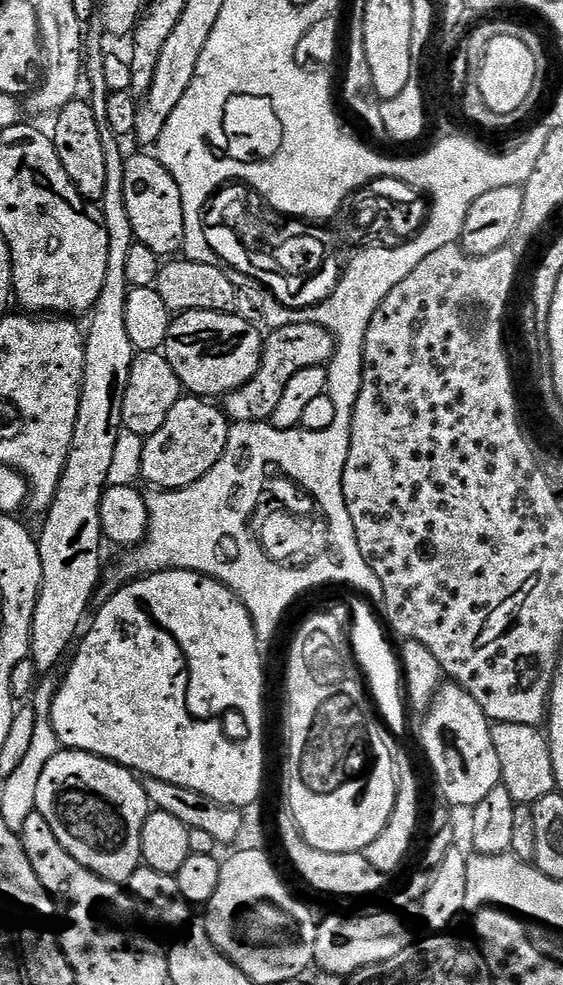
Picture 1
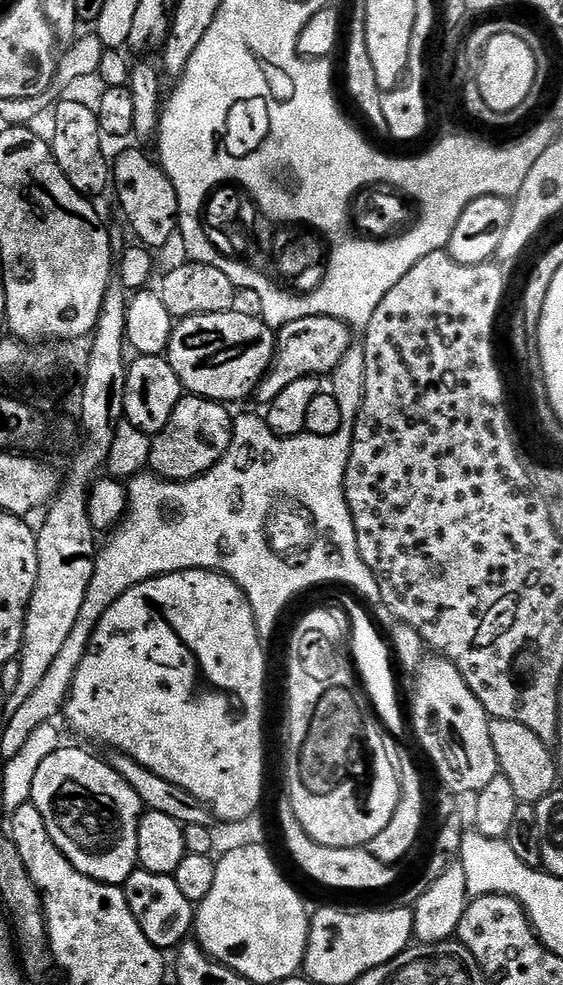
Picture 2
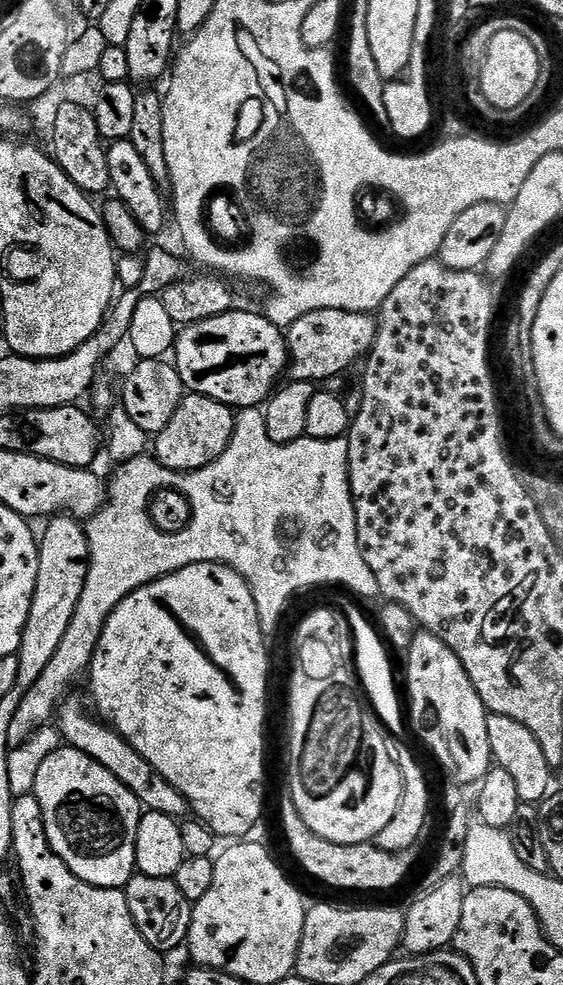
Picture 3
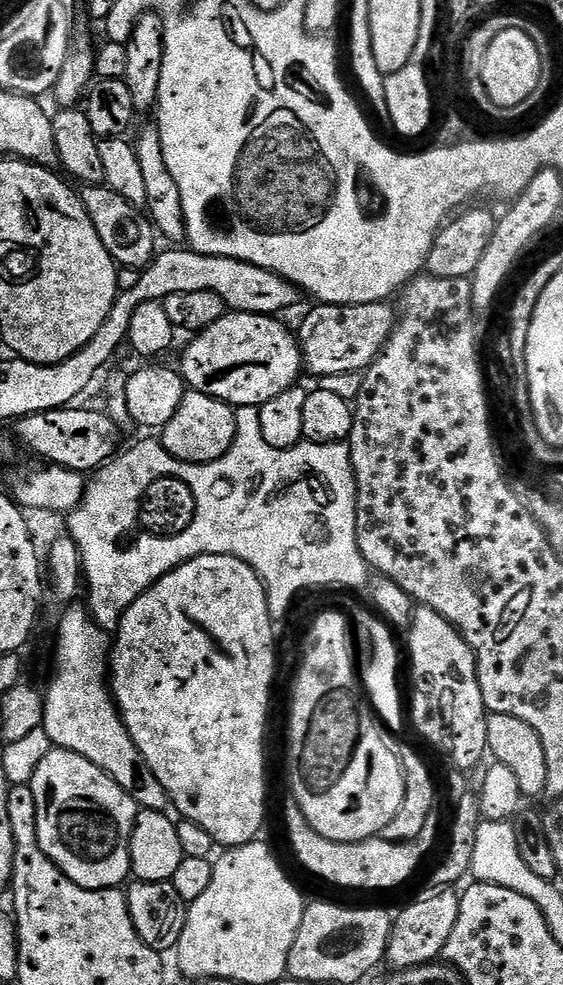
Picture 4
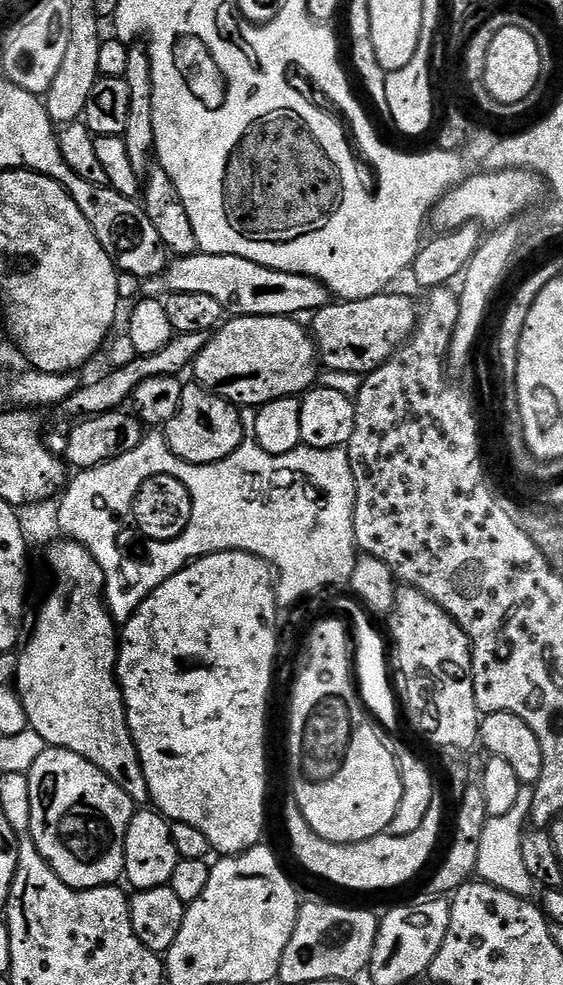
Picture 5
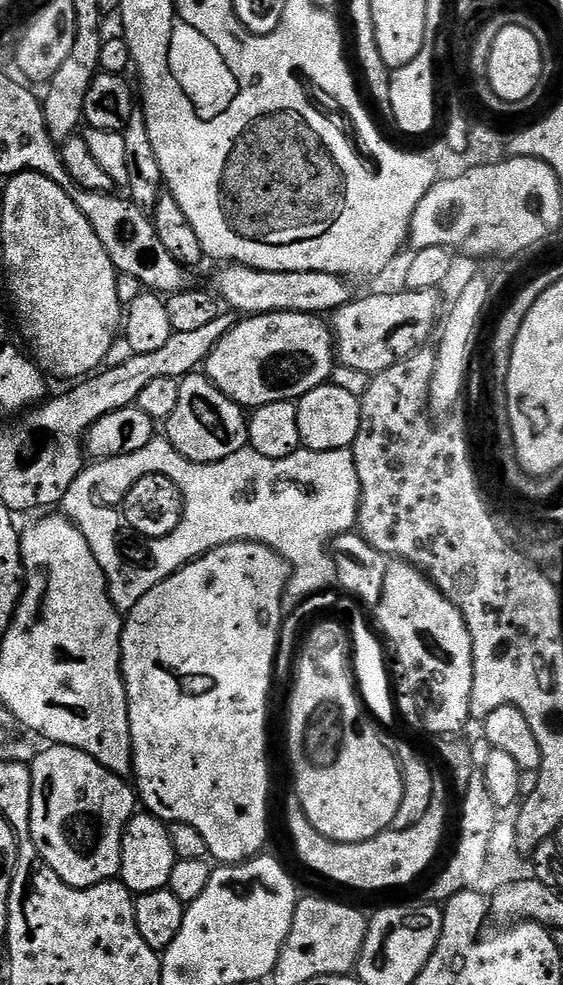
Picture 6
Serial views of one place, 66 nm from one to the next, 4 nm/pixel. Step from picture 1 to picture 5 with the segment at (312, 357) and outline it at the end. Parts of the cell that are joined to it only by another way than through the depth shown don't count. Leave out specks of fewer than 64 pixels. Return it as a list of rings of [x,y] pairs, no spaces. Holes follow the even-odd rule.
[[[385,290],[378,296],[362,298],[361,300],[346,300],[330,302],[325,308],[319,308],[311,313],[310,335],[316,341],[316,354],[321,365],[324,364],[332,372],[360,372],[367,374],[378,366],[386,363],[416,328],[418,304],[408,296],[399,296],[393,290]]]

